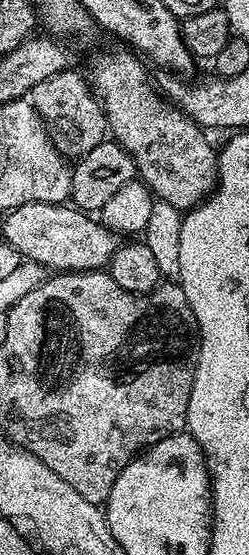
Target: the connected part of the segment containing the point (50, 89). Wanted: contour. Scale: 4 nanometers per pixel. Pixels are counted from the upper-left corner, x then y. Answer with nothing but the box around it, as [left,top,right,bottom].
[29,67,108,159]

